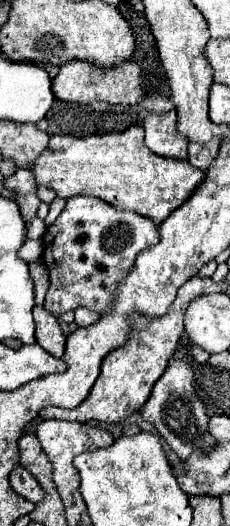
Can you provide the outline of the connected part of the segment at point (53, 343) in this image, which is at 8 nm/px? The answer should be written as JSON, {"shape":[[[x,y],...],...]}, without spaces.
{"shape":[[[34,306],[32,310],[34,322],[36,322],[36,342],[50,352],[56,358],[62,358],[64,346],[66,346],[66,336],[62,334],[62,328],[50,312],[46,312],[42,306]]]}

